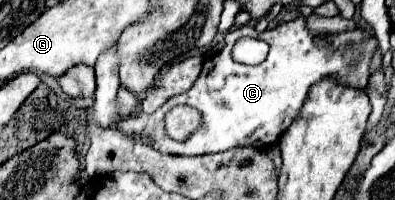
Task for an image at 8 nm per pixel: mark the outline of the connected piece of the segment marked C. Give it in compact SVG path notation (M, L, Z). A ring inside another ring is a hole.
M304 16L284 22L274 30L266 30L264 34L258 34L248 24L234 28L226 34L224 50L204 62L196 84L188 92L172 96L150 116L140 112L138 116L124 118L118 124L118 130L122 130L124 134L132 136L138 142L156 148L162 154L198 156L198 154L216 154L228 148L236 148L238 144L260 146L260 148L272 146L276 144L280 134L292 124L292 120L298 116L302 104L308 98L310 88L316 82L324 78L336 78L340 86L352 86L360 90L366 88L366 72L370 76L370 62L374 52L378 50L378 38L372 30L356 28L356 30L326 34L324 36L326 46L318 46L314 40L316 36L308 30ZM244 36L250 38L256 36L270 44L268 58L262 64L246 66L232 60L232 48ZM178 104L188 104L200 110L204 116L202 130L194 132L184 142L184 146L172 140L164 128L164 114Z

